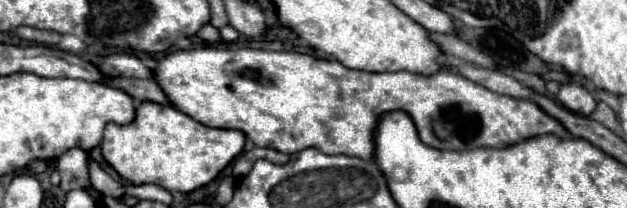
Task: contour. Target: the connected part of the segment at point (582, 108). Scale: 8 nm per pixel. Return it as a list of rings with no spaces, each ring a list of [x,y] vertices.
[[[576,83],[562,85],[560,93],[558,93],[558,101],[566,109],[570,109],[570,111],[574,111],[578,115],[590,115],[596,109],[594,97],[582,85],[576,85]]]

